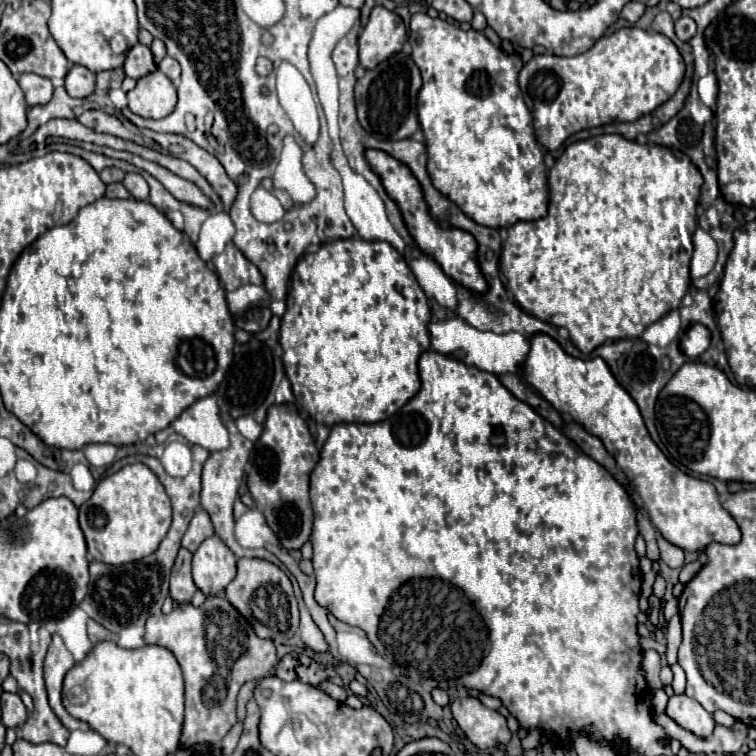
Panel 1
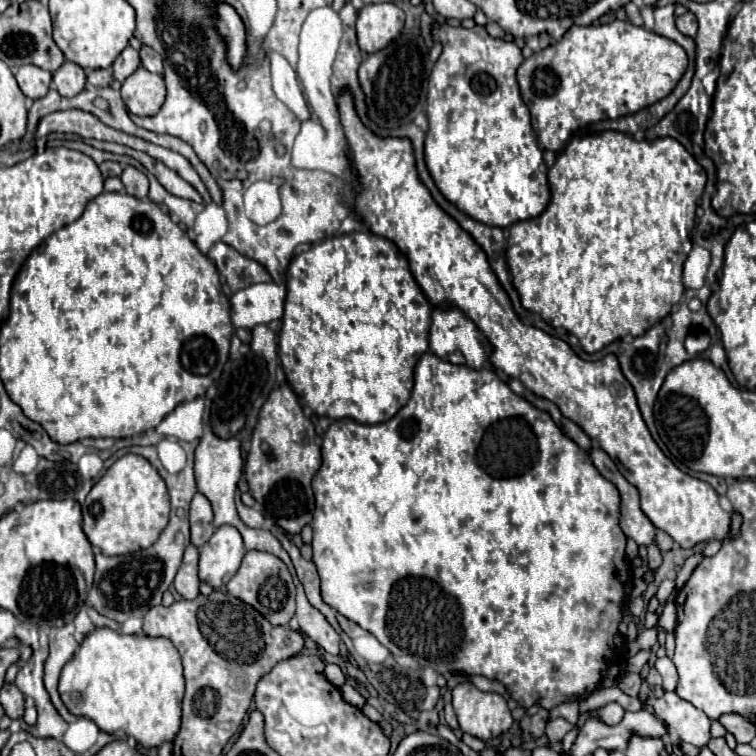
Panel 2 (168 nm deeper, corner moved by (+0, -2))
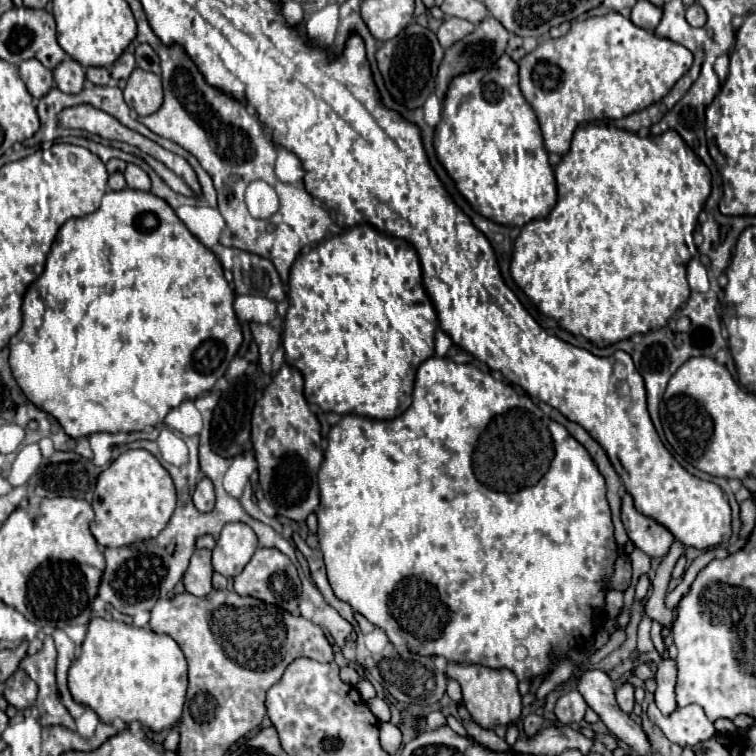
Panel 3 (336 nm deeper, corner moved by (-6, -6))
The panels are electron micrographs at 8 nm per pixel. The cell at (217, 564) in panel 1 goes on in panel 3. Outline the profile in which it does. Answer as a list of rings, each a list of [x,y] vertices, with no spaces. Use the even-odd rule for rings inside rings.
[[[227,523],[213,549],[213,569],[225,577],[235,577],[249,563],[257,549],[255,531],[245,523]]]

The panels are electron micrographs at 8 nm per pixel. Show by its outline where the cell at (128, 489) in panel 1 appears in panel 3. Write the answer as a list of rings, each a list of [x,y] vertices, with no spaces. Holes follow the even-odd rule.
[[[129,449],[99,475],[93,509],[95,521],[91,523],[91,533],[101,547],[125,547],[157,537],[175,511],[175,487],[171,475],[147,449]]]

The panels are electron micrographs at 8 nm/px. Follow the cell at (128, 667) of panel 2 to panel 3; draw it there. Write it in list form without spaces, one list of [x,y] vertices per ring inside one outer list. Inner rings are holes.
[[[93,617],[89,621],[87,637],[81,645],[81,655],[69,669],[69,689],[77,703],[91,707],[103,723],[123,719],[125,723],[139,721],[153,731],[167,731],[177,725],[187,691],[187,661],[173,637],[155,633],[147,627],[133,627],[123,621]]]

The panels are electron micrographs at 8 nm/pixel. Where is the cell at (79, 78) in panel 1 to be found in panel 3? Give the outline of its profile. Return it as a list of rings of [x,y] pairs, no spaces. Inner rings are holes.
[[[71,57],[61,61],[53,71],[57,71],[55,83],[63,93],[79,93],[85,83],[85,69]]]

